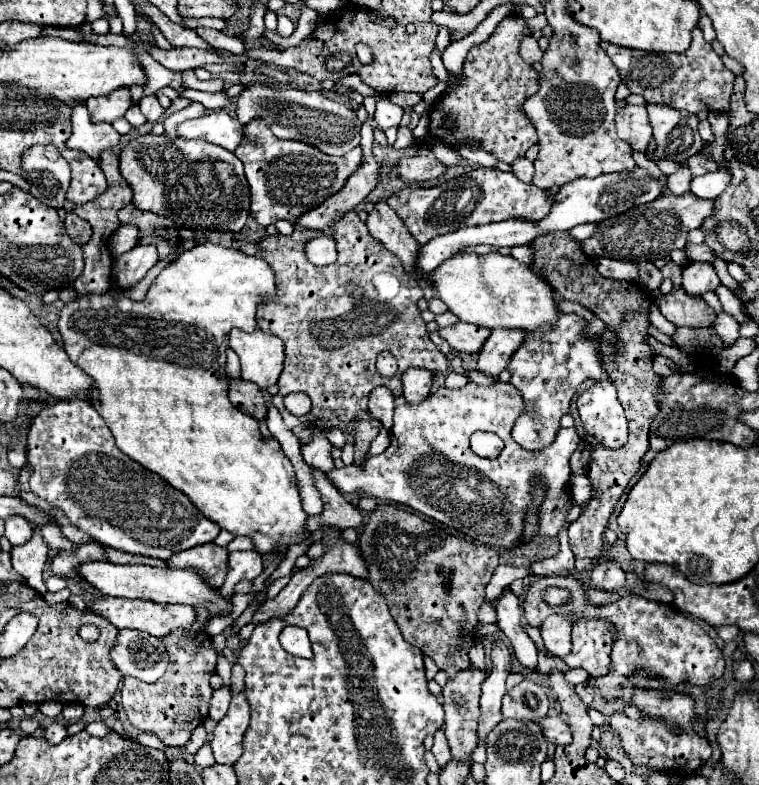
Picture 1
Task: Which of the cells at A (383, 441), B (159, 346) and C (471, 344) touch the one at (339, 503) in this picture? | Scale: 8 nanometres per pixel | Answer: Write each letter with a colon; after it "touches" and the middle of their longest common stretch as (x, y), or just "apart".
A: apart
B: touches (304, 525)
C: apart

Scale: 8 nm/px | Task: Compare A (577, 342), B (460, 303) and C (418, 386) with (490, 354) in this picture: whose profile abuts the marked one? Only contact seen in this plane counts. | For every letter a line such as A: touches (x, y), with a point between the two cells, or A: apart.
A: touches (515, 350)
B: touches (510, 328)
C: apart

